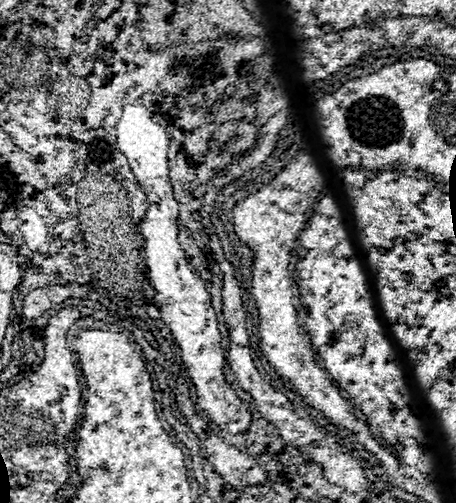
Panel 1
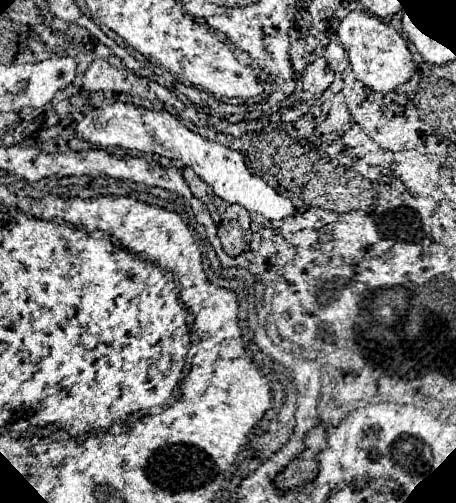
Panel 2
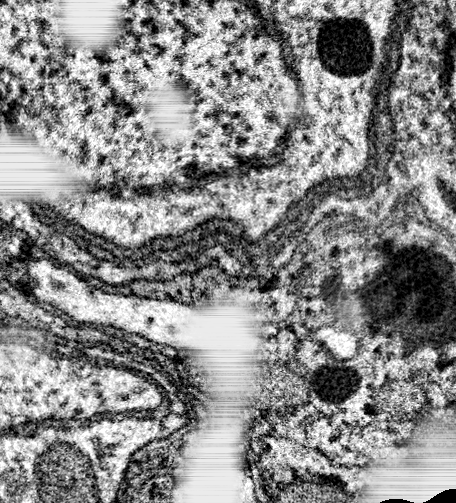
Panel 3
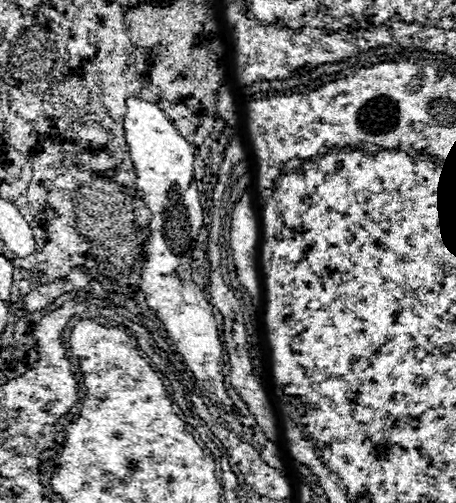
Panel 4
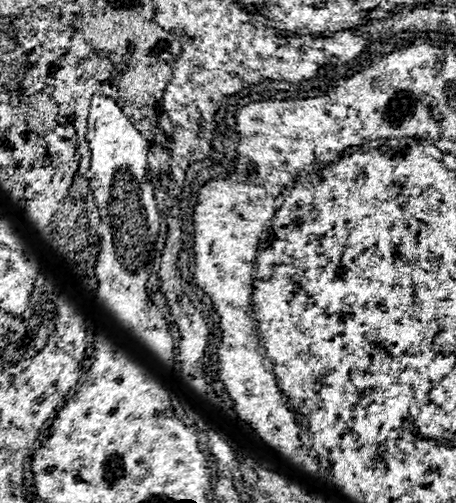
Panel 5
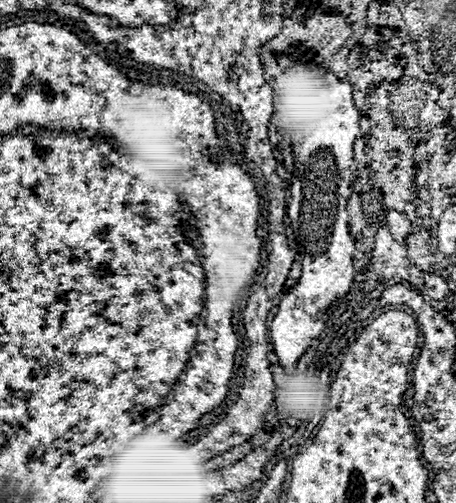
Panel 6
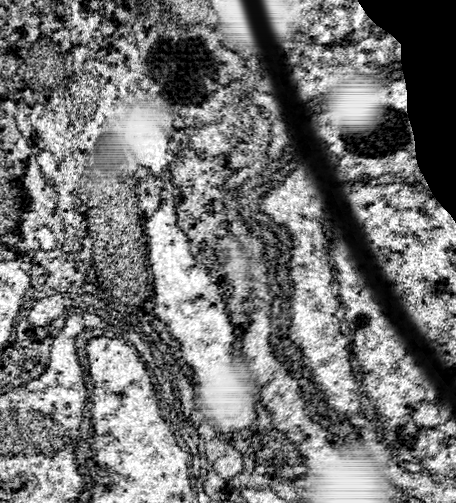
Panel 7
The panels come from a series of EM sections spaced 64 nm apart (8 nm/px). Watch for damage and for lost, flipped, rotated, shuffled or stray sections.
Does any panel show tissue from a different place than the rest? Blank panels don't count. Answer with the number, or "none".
none

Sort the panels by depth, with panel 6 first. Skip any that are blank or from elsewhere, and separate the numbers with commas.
6, 5, 4, 1, 7, 3, 2

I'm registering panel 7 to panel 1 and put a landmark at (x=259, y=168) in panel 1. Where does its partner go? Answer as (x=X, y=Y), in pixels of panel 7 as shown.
(x=271, y=157)

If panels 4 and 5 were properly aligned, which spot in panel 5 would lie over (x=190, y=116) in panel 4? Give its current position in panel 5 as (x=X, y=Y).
(x=146, y=117)

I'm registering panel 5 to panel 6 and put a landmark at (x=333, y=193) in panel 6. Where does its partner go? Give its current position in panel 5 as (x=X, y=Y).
(x=112, y=200)

